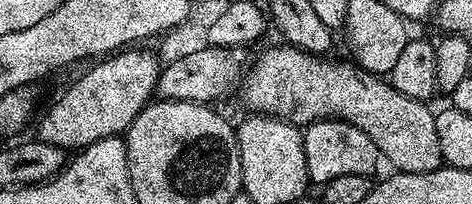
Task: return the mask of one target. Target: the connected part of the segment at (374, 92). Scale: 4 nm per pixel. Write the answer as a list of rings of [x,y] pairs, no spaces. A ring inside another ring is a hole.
[[[289,44],[274,46],[258,59],[253,59],[240,86],[242,102],[247,111],[255,114],[271,114],[285,122],[305,128],[312,122],[325,118],[339,118],[352,124],[376,144],[379,155],[403,174],[423,174],[443,166],[440,156],[440,140],[436,136],[435,111],[420,100],[396,92],[389,81],[379,75],[363,73],[357,65],[306,54]]]

